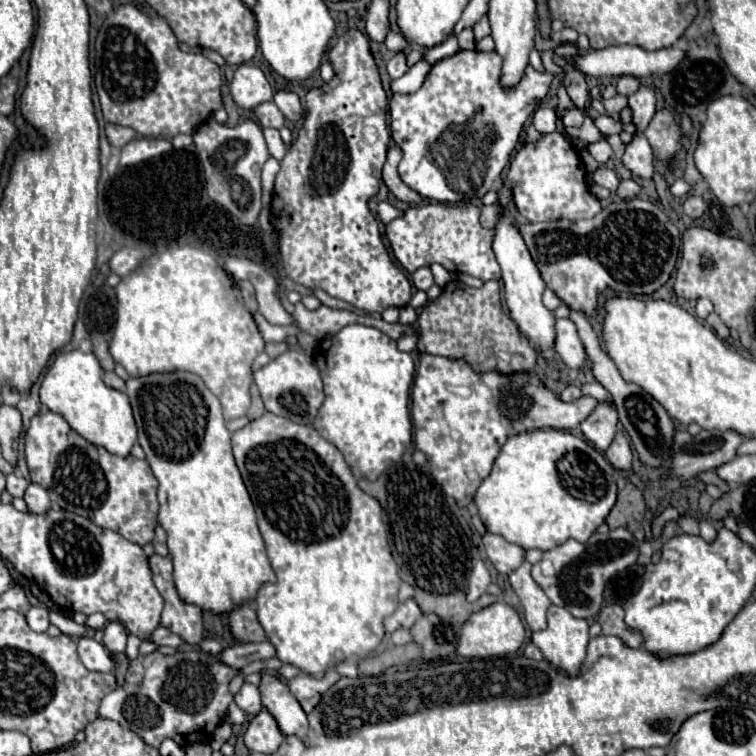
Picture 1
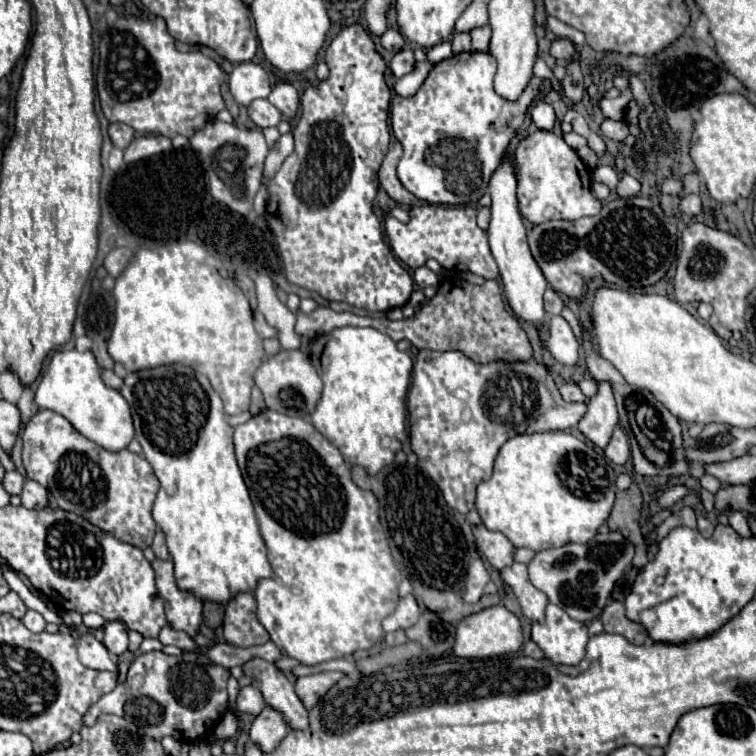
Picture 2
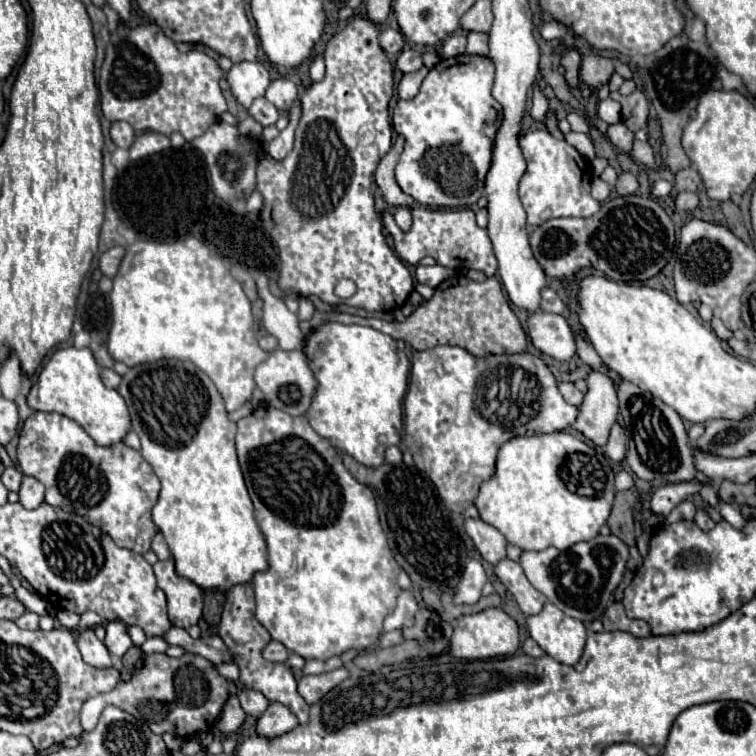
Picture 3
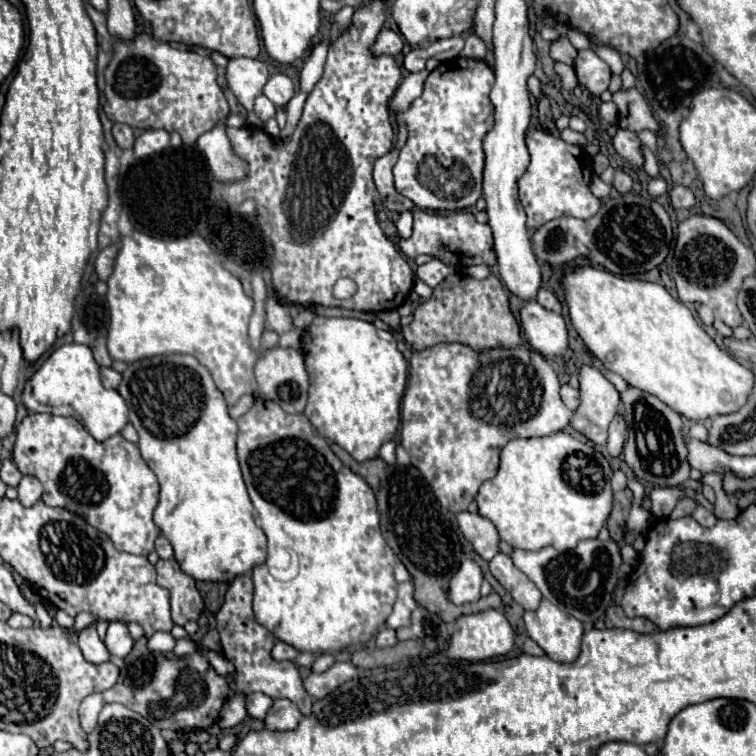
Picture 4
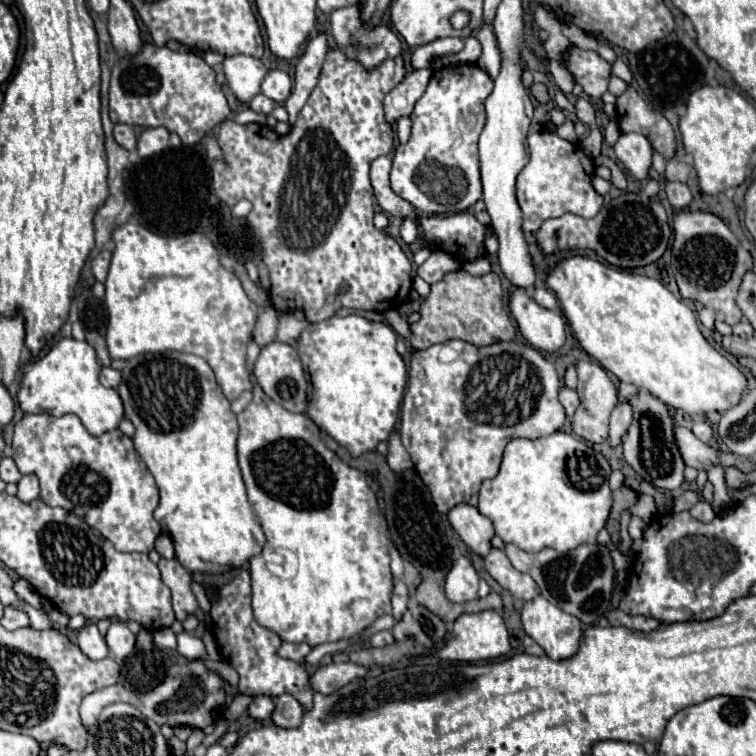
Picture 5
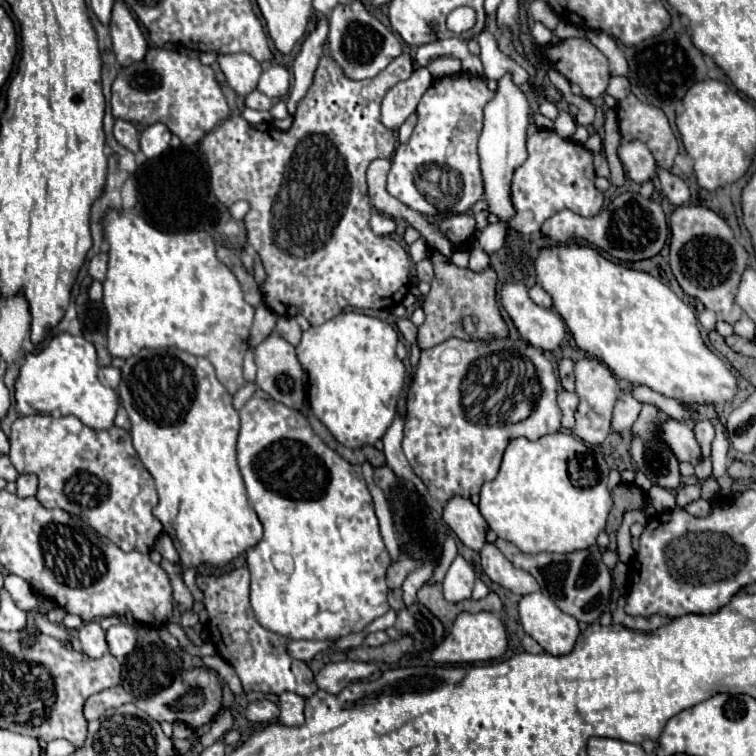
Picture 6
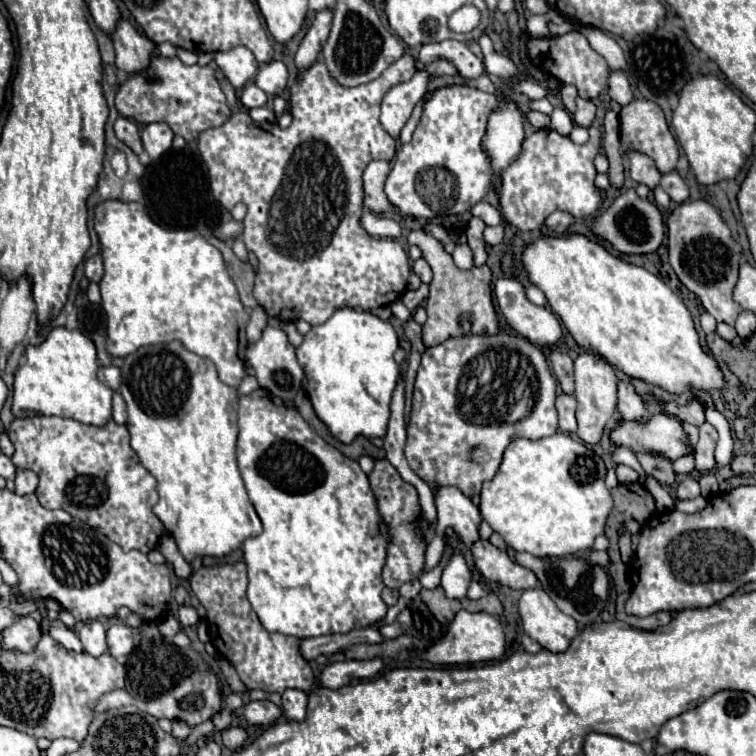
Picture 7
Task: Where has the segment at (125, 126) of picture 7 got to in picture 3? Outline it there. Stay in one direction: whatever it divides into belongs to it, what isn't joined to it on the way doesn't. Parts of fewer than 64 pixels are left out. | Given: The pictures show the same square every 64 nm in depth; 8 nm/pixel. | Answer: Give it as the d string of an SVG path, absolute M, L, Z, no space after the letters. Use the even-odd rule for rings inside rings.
M114 122L110 136L118 148L130 148L134 142L134 128L128 122Z

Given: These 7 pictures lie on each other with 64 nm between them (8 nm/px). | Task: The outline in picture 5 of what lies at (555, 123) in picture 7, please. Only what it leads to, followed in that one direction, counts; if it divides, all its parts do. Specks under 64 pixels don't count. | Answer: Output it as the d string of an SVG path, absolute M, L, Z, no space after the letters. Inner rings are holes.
M566 118L566 122L564 122L564 124L556 126L556 132L558 132L558 136L560 136L560 138L564 138L564 140L568 140L568 142L578 142L576 132L574 132L574 122L572 122L572 120L568 120L568 118Z

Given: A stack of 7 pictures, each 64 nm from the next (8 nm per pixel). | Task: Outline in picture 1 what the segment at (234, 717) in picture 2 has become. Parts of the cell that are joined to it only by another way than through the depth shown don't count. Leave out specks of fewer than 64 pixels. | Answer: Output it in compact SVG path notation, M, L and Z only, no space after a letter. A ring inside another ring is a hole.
M224 720L224 722L222 722L222 724L220 724L212 734L212 742L210 743L212 750L219 751L222 744L227 742L230 736L232 736L232 724Z

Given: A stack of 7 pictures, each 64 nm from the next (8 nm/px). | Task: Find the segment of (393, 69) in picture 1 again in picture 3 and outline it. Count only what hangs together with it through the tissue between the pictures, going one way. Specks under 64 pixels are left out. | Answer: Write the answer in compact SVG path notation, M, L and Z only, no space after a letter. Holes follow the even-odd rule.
M404 50L402 54L400 54L400 58L398 58L398 62L396 62L396 68L398 70L402 70L404 74L406 72L416 72L416 70L420 70L424 66L424 62L422 62L422 52L420 50Z

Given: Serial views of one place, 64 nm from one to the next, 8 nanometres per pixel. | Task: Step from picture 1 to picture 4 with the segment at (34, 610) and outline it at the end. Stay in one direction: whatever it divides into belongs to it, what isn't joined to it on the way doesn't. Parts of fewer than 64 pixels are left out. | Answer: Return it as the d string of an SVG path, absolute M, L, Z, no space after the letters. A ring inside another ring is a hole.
M14 612L14 614L6 620L6 624L12 626L12 628L32 628L32 626L34 626L34 622L32 622L30 616L18 614L18 612Z

